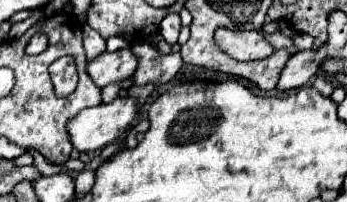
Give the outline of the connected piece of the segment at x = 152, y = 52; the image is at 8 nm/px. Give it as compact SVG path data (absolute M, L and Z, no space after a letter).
M137 43L131 47L131 51L139 57L139 67L133 75L135 87L143 87L147 83L155 83L155 85L169 83L183 65L179 53L163 55L161 51L149 47L147 43Z

